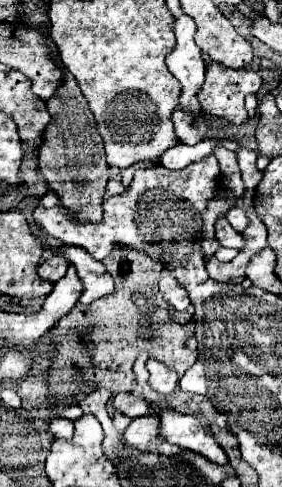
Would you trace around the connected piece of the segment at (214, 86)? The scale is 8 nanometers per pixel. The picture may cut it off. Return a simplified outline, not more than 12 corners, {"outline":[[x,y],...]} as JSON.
{"outline":[[207,65],[197,93],[207,115],[243,123],[261,89],[251,69]]}

